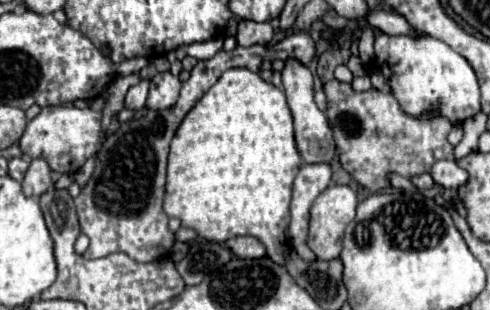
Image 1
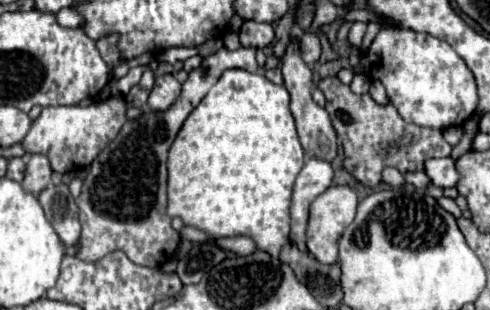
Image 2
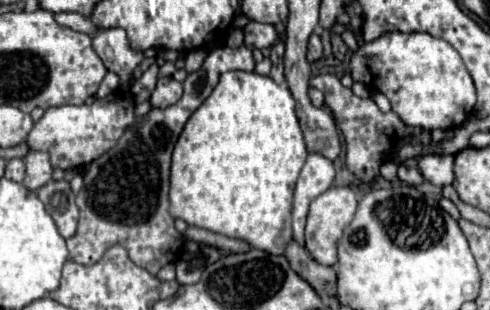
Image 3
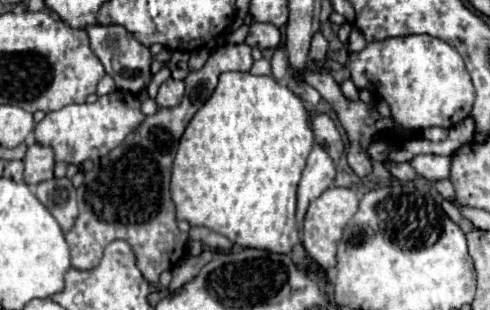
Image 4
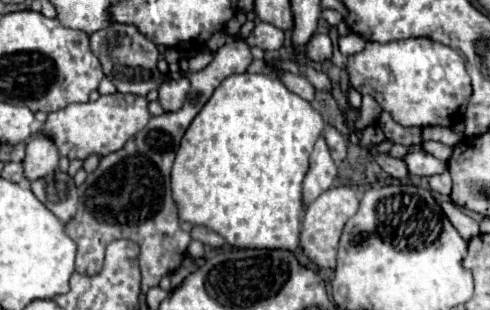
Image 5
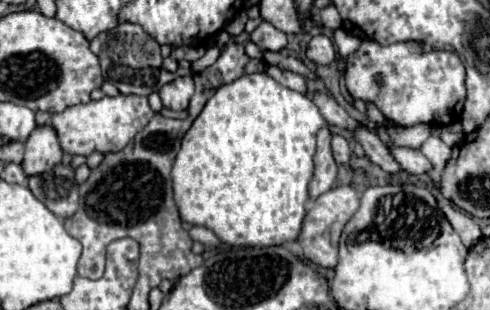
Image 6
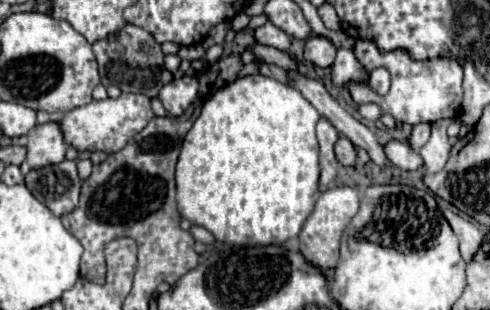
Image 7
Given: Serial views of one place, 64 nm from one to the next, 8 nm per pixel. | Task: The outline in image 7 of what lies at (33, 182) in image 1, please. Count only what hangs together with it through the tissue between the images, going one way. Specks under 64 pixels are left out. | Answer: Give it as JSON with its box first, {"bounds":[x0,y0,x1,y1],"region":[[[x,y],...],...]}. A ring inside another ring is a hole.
{"bounds":[28,122,68,168],"region":[[[58,122],[36,124],[32,132],[28,132],[28,164],[30,168],[42,168],[48,164],[58,164],[64,160],[68,144],[64,142],[62,128]]]}

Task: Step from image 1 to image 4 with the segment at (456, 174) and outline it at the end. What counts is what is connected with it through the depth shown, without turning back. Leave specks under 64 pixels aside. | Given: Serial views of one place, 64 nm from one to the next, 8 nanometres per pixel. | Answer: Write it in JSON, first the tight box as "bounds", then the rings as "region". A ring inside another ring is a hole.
{"bounds":[410,154,450,182],"region":[[[420,154],[410,160],[414,172],[428,182],[448,178],[450,176],[450,156],[436,156],[436,154]]]}

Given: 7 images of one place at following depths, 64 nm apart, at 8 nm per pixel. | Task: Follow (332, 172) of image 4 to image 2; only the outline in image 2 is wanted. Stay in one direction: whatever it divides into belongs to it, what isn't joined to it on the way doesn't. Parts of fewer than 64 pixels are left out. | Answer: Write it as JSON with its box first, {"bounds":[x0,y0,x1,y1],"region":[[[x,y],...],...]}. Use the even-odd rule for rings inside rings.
{"bounds":[290,158,332,250],"region":[[[308,158],[304,168],[300,170],[294,192],[292,192],[292,232],[290,240],[302,250],[306,250],[306,222],[308,222],[308,208],[312,200],[322,194],[326,188],[332,186],[332,166],[326,160]]]}

